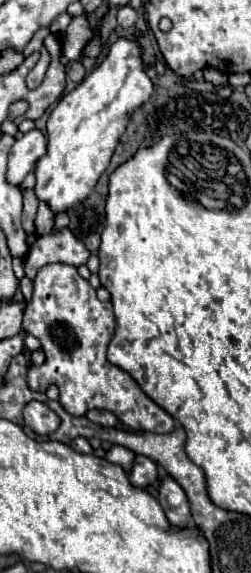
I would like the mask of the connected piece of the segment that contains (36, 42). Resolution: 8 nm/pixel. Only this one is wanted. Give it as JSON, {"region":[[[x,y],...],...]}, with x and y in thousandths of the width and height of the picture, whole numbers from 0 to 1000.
{"region":[[[155,49],[155,52],[139,56],[139,63],[124,66],[124,73],[100,80],[92,94],[100,94],[100,98],[116,98],[124,91],[147,91],[147,87],[163,87],[163,80],[171,80],[171,66],[179,66],[187,59],[203,59],[203,56],[195,56],[195,49]]]}

